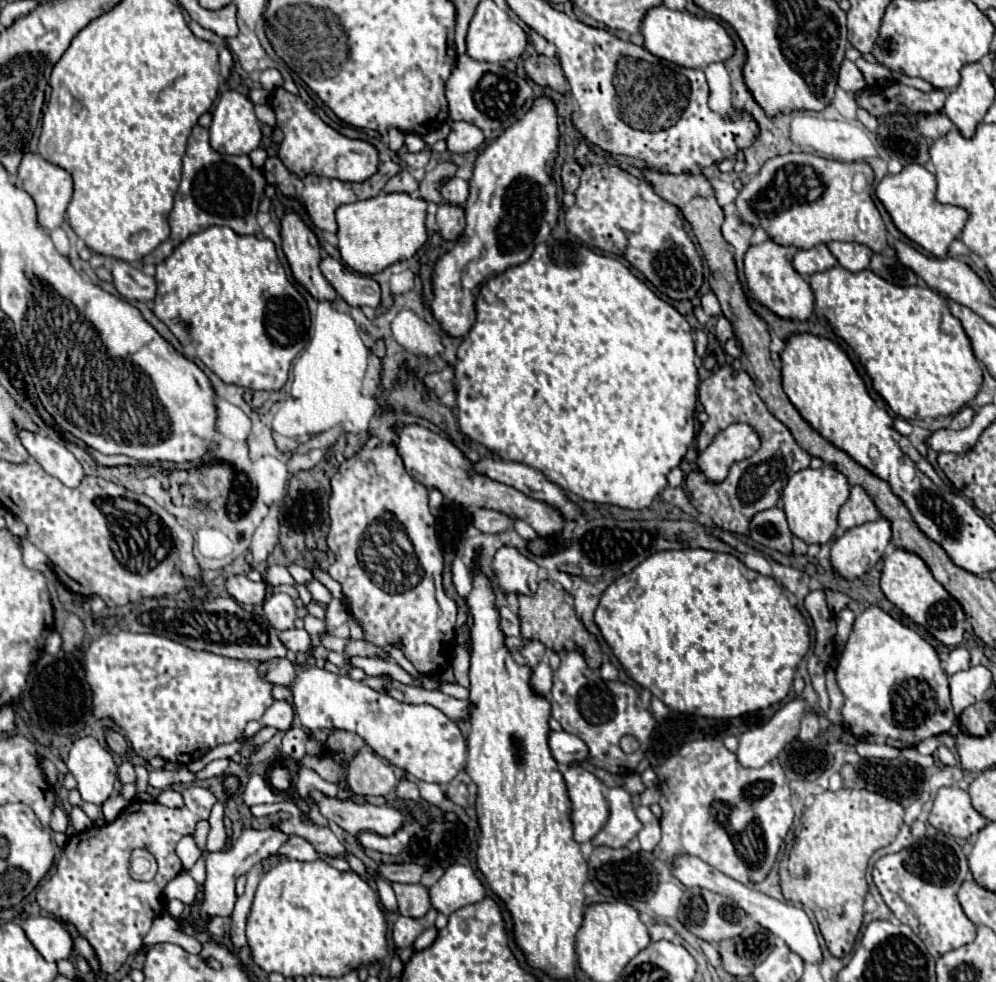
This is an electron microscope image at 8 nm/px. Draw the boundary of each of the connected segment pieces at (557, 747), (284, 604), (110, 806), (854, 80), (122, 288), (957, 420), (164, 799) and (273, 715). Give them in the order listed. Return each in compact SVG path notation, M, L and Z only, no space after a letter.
M551 731L549 749L553 759L561 765L571 765L573 761L585 761L587 757L587 745L579 737L567 731Z
M273 593L263 603L263 615L269 621L269 625L277 631L285 631L293 627L295 621L295 601L285 593Z
M115 795L115 797L109 797L107 803L103 803L103 815L105 815L105 821L115 821L117 815L121 813L123 805L127 805L129 801L123 799L123 795Z
M849 59L843 61L843 67L839 69L839 87L845 91L861 91L865 89L865 79L863 73L857 69L857 65Z
M113 261L113 285L121 297L129 301L153 301L155 299L155 279L143 275L135 265Z
M967 405L967 407L963 407L955 417L953 417L953 421L951 421L951 429L963 429L963 427L967 427L967 425L971 425L971 419L973 419L973 409Z
M165 789L165 791L161 791L161 793L155 797L155 801L161 803L161 805L167 805L167 807L181 807L181 805L183 805L183 797L181 797L181 793L175 791L175 789Z
M275 701L265 715L261 717L261 725L271 725L279 731L287 731L293 721L293 707L287 701Z

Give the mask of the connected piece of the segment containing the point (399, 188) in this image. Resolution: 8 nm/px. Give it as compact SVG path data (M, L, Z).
M401 171L399 175L395 175L393 179L387 181L383 191L385 193L413 193L413 191L417 191L417 181L409 173Z

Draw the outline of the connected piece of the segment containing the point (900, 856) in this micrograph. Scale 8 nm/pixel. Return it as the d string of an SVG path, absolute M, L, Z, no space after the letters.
M945 833L919 839L903 851L885 855L873 867L875 887L891 913L919 935L935 959L975 939L975 925L965 917L957 901L957 891L967 877L967 857L959 843Z

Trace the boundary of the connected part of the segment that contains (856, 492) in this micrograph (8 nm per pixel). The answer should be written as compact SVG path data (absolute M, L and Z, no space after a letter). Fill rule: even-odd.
M851 487L851 495L839 511L839 527L847 531L851 527L857 527L869 521L877 521L879 517L881 515L875 503L869 499L869 495L861 487Z

